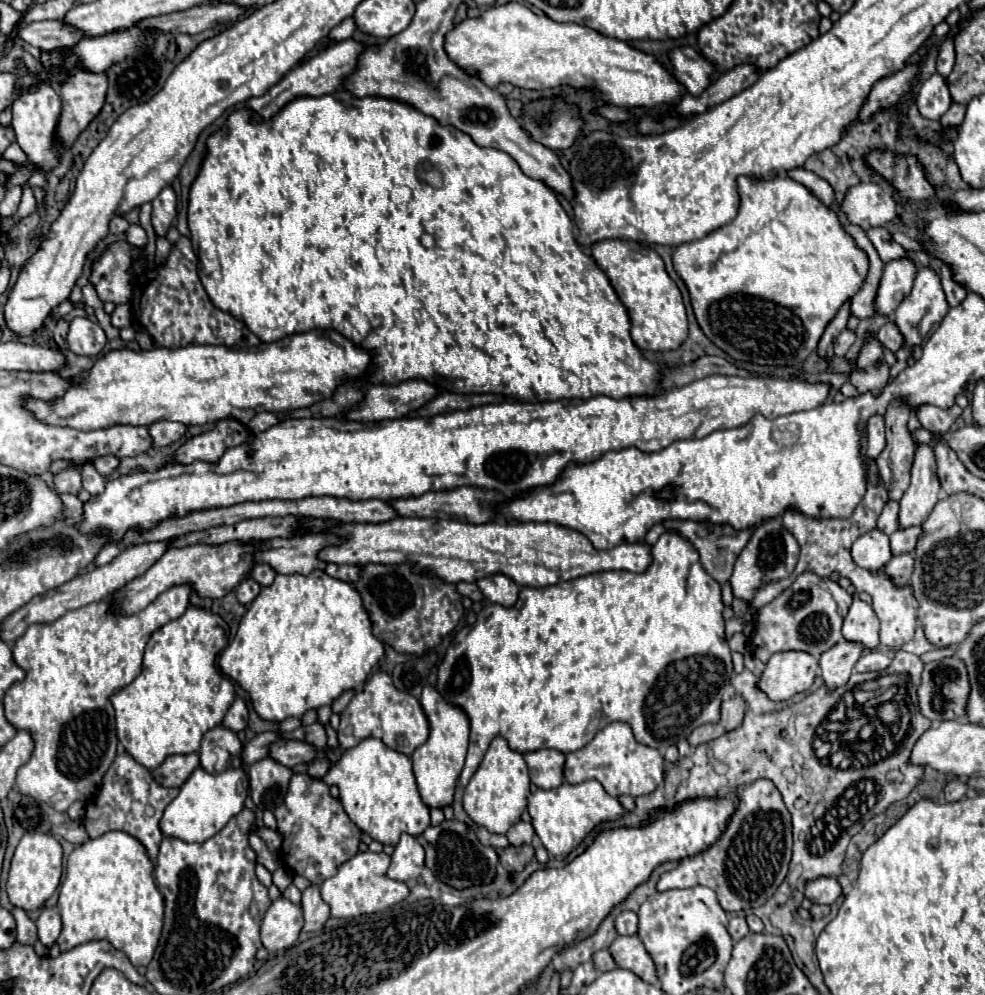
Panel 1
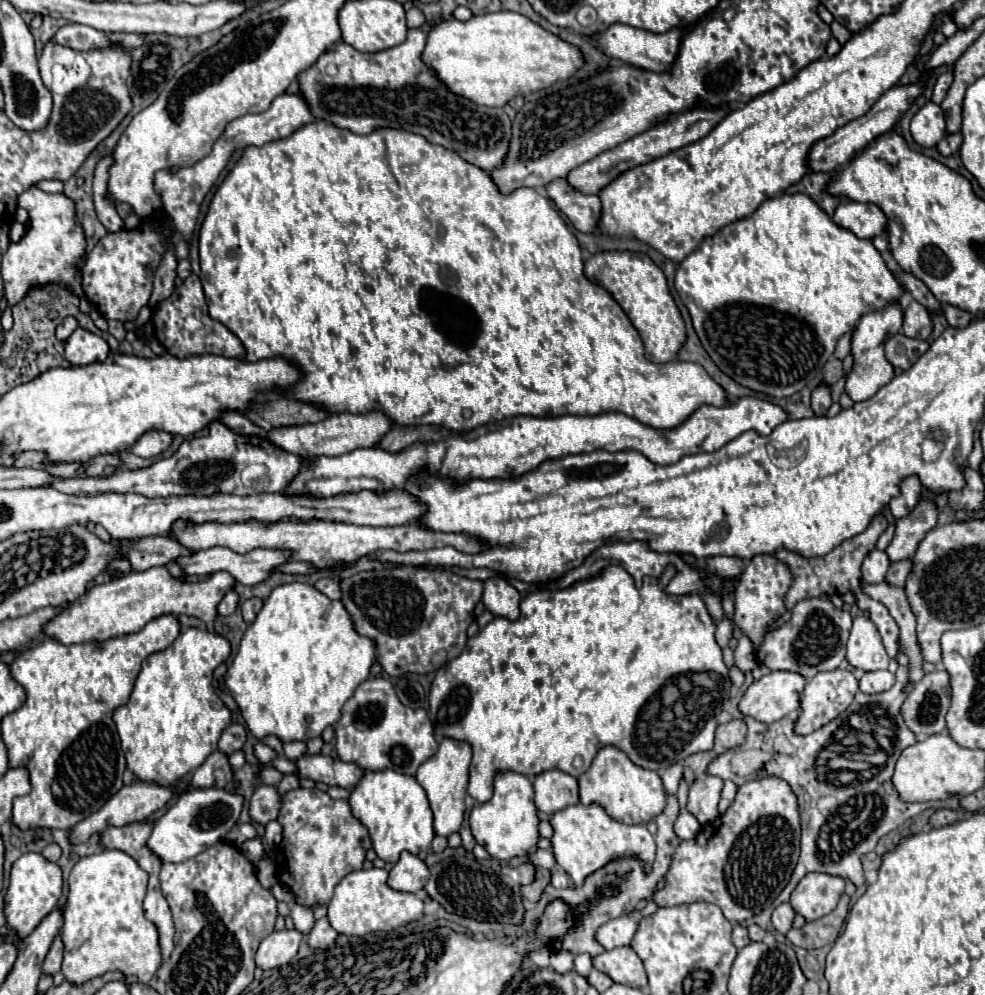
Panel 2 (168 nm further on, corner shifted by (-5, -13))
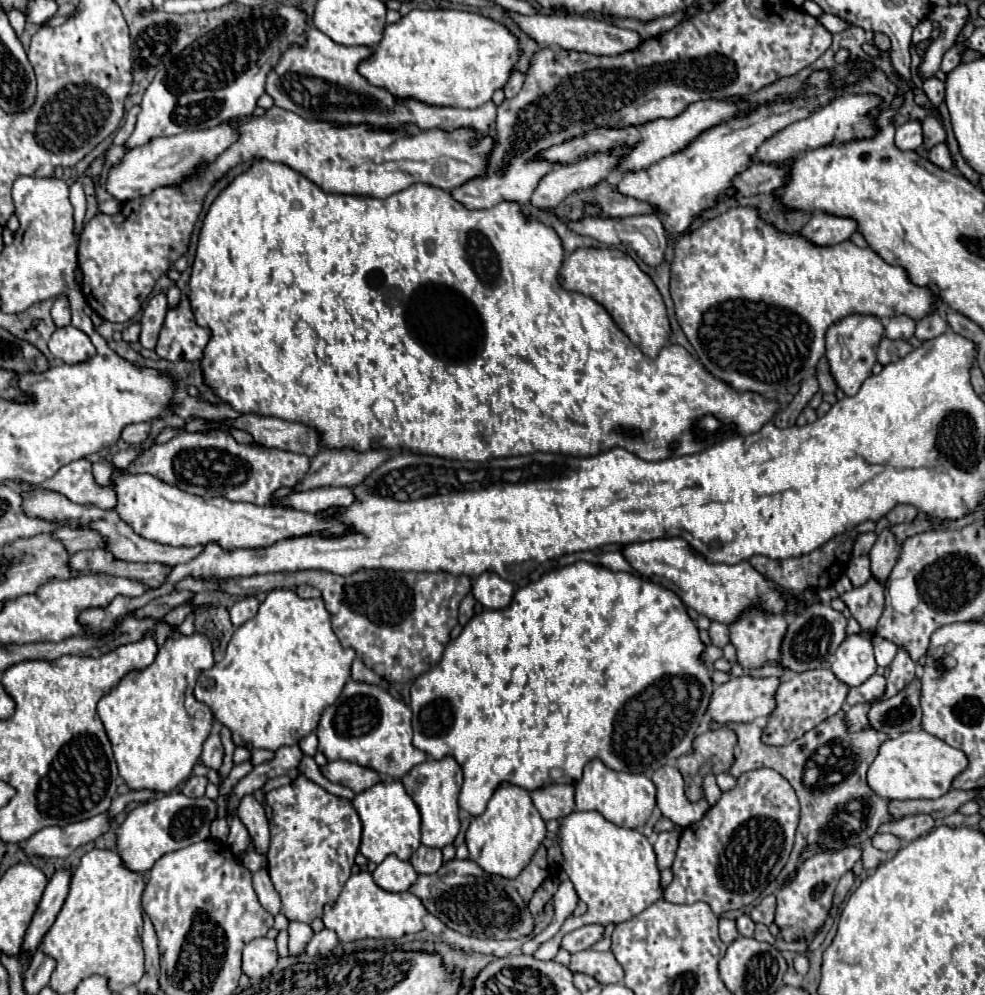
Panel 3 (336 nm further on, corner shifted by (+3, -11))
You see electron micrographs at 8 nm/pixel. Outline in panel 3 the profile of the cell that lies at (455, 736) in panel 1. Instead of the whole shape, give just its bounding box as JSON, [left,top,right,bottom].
[403,757,463,849]

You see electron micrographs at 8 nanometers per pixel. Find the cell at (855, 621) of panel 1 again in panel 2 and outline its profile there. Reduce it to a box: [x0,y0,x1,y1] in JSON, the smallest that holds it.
[847,617,889,671]

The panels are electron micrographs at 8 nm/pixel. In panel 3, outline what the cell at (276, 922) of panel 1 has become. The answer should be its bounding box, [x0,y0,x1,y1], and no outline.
[243,939,277,979]

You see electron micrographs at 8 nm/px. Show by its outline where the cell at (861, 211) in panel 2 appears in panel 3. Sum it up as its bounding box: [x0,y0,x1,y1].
[801,213,857,247]

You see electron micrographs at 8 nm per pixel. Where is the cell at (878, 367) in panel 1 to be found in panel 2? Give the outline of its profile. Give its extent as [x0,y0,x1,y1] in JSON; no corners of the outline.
[845,303,903,401]

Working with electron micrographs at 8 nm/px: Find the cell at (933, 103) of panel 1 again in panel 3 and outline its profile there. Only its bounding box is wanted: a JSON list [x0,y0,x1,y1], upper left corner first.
[895,119,923,151]

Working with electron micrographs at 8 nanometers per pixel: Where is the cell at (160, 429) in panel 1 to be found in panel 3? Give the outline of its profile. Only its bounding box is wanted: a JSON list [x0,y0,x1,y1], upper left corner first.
[121,421,151,445]

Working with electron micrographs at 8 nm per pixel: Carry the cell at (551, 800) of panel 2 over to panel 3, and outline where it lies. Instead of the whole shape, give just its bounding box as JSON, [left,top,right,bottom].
[531,785,575,821]

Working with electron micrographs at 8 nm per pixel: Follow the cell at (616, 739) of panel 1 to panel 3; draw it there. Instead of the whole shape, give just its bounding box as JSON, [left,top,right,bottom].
[575,759,655,829]

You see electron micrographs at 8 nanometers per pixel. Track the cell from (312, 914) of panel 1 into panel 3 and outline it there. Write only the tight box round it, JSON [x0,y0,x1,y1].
[307,929,339,957]

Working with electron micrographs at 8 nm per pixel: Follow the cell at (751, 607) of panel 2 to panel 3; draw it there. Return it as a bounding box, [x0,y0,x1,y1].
[729,609,787,669]

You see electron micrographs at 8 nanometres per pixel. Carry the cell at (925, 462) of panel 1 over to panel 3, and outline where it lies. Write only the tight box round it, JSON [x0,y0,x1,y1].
[869,529,901,583]

